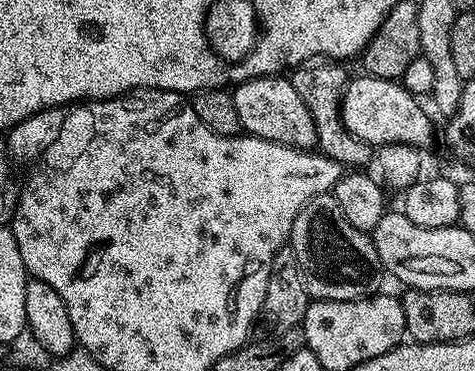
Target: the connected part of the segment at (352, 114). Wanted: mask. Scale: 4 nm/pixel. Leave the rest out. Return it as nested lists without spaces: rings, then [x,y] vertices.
[[[366,72],[360,78],[352,77],[341,91],[339,115],[343,117],[345,128],[357,140],[367,142],[372,148],[407,144],[426,148],[435,138],[435,126],[429,115],[423,111],[418,97],[403,87],[402,81],[390,82],[384,78],[374,78]]]

